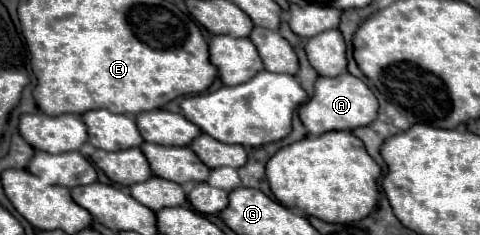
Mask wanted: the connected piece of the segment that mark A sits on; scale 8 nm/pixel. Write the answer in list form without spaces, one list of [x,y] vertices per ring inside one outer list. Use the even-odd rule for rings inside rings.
[[[341,73],[337,77],[319,77],[315,81],[315,95],[299,107],[299,119],[309,131],[309,135],[323,135],[327,131],[353,131],[365,127],[377,117],[377,99],[373,91],[351,73]]]

